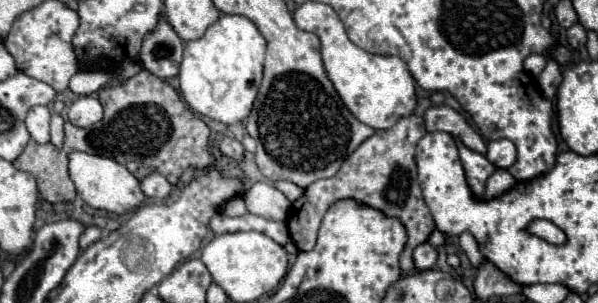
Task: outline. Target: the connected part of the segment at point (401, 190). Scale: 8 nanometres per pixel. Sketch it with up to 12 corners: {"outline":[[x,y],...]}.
{"outline":[[424,119],[378,129],[288,211],[298,251],[330,205],[354,199],[402,221],[404,273],[434,219],[416,177]]}

